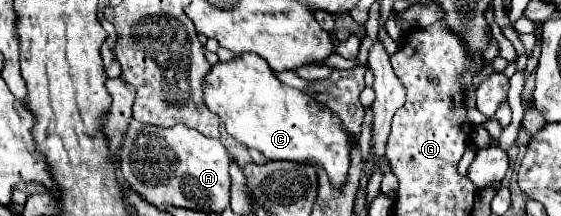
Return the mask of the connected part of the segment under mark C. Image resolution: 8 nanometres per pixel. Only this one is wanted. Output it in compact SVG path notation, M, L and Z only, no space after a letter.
M239 56L231 62L217 62L211 66L205 88L205 104L215 112L227 126L227 132L247 148L259 150L267 160L289 160L299 164L309 164L313 168L323 168L329 176L329 182L335 188L345 186L347 172L351 164L351 150L355 146L355 136L343 126L341 118L335 116L327 104L319 104L315 98L307 96L301 90L295 90L283 84L275 72L269 68L267 60L261 56Z

